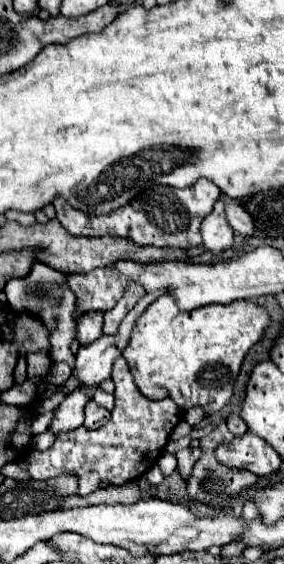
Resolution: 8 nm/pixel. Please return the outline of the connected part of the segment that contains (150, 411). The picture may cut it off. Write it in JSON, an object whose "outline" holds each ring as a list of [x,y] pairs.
{"outline":[[[123,357],[115,359],[111,379],[115,383],[115,407],[111,409],[109,423],[95,431],[77,427],[73,431],[59,433],[47,451],[33,449],[29,453],[29,479],[47,481],[65,473],[73,473],[79,479],[79,495],[85,497],[105,485],[137,481],[157,463],[173,427],[181,421],[179,407],[173,403],[173,399],[145,399],[137,387],[133,387],[133,377],[129,375],[129,367],[125,367]]]}

